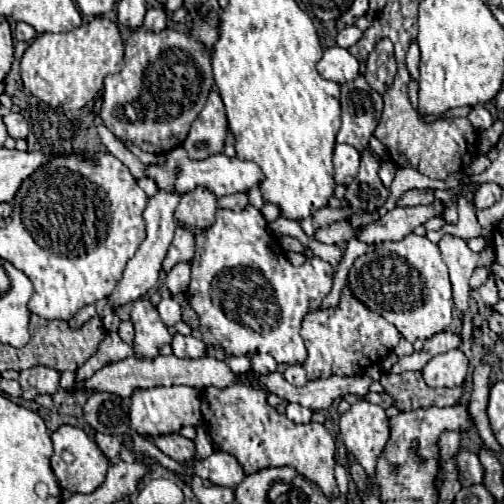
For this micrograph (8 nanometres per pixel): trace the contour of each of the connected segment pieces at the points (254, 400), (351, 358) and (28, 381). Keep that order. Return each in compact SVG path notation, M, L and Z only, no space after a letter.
M253 372L239 376L239 382L227 388L209 386L201 396L201 414L213 444L221 452L229 452L243 466L245 474L253 474L271 466L293 466L307 480L315 482L331 500L339 496L333 476L335 470L335 442L327 428L317 422L295 424L285 414L267 404L270 394L263 386L253 386Z
M347 288L343 290L337 308L307 314L303 320L301 336L309 352L303 364L309 380L327 378L331 374L361 374L367 366L381 362L381 358L387 356L401 340L401 334L393 324L389 324L383 316L367 310L365 306L359 306Z
M35 366L31 370L19 372L19 384L23 390L35 388L39 394L55 394L59 390L59 376L61 374L55 374L55 370Z

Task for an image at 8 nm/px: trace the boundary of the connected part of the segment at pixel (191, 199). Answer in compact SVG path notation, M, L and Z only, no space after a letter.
M197 186L193 192L181 196L181 202L175 210L175 218L197 228L209 228L215 222L215 210L217 210L215 194L211 194L203 186Z

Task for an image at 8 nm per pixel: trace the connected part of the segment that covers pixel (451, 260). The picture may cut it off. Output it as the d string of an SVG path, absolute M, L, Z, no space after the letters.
M443 236L443 240L439 242L441 246L441 254L445 264L449 266L449 274L451 274L451 284L453 284L453 300L455 300L455 308L459 314L467 312L467 300L469 300L469 278L473 274L475 268L485 266L491 272L493 262L493 250L485 248L481 252L471 252L467 242L455 236Z

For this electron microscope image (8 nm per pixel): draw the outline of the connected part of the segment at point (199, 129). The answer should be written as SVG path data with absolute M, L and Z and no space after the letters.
M213 88L205 108L193 122L189 136L183 142L187 156L191 160L205 160L209 156L221 154L227 138L227 118L219 92Z

